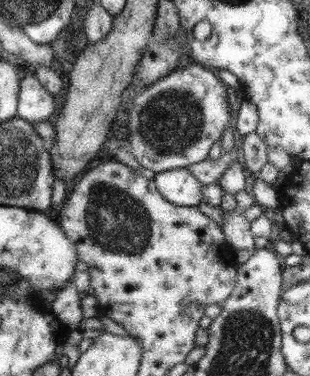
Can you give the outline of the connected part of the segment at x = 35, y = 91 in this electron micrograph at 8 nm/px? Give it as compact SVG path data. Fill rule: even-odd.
M32 72L21 77L17 94L16 117L30 125L48 121L54 117L54 98L36 80Z

